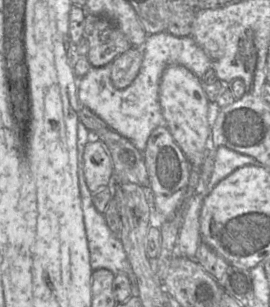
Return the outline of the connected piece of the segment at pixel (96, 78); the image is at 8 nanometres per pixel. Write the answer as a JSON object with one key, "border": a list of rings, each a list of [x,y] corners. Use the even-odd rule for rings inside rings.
{"border":[[[164,31],[148,35],[142,48],[144,56],[141,68],[127,88],[119,90],[112,84],[111,63],[101,67],[91,66],[87,74],[78,79],[77,97],[81,105],[104,120],[108,127],[129,139],[139,151],[144,152],[151,132],[165,125],[159,102],[159,86],[165,69],[171,65],[182,65],[201,79],[211,65],[204,50],[191,36],[177,37]]]}

